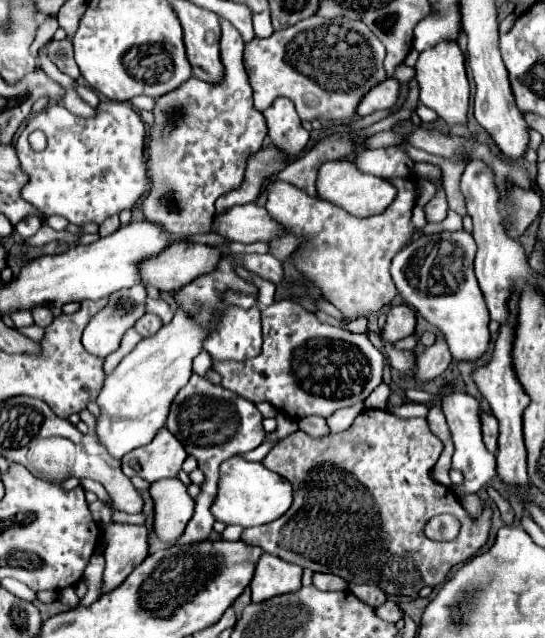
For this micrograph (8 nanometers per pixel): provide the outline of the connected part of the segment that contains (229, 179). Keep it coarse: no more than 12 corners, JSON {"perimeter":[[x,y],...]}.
{"perimeter":[[221,20],[225,80],[157,98],[145,218],[211,232],[267,136],[243,38]]}

